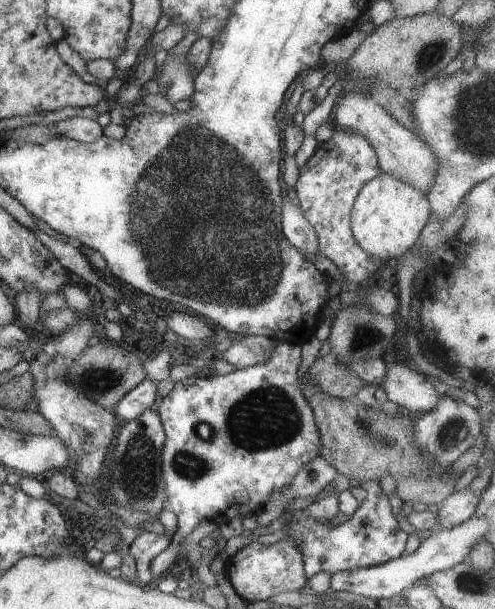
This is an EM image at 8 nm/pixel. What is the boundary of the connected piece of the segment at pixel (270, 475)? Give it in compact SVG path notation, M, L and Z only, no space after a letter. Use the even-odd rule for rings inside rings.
M276 341L269 358L260 365L235 369L221 376L188 378L176 382L174 389L163 397L157 410L166 432L162 480L166 484L166 508L177 515L178 529L171 544L151 562L154 578L168 573L185 535L196 529L198 522L207 519L221 525L237 516L258 516L273 493L281 493L304 465L320 456L320 432L297 377L300 364L301 345Z

